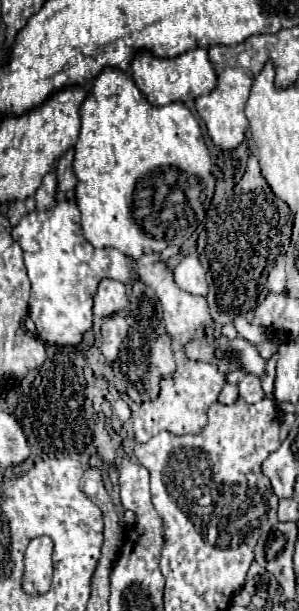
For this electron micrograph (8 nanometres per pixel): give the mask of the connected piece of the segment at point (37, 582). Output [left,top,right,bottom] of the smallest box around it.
[22,537,54,595]

